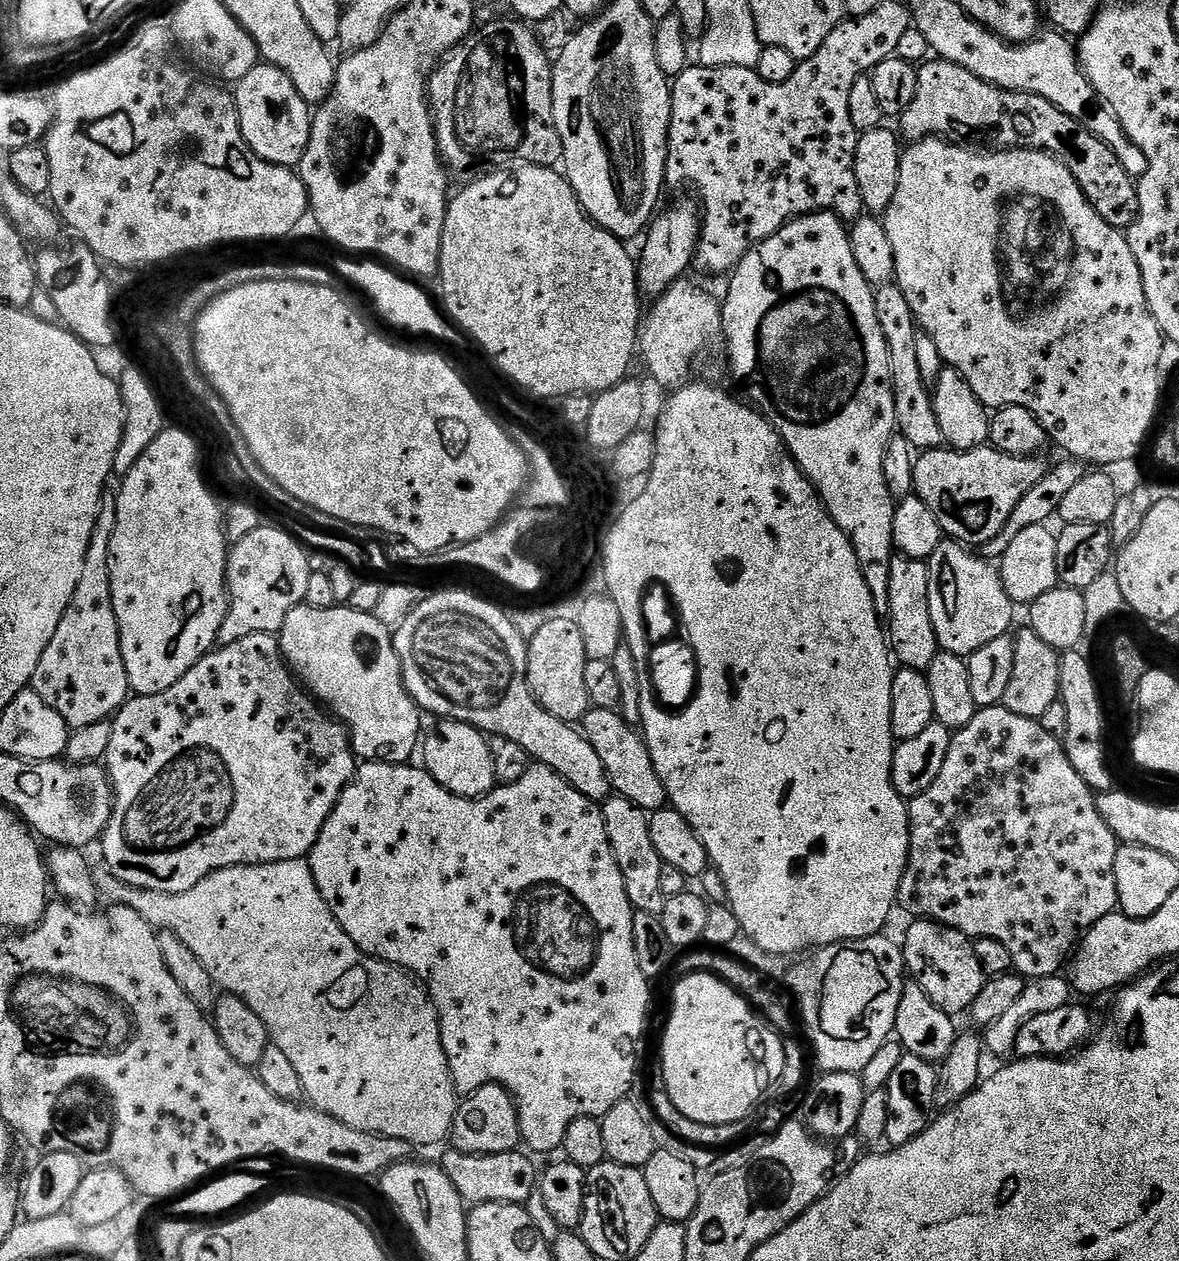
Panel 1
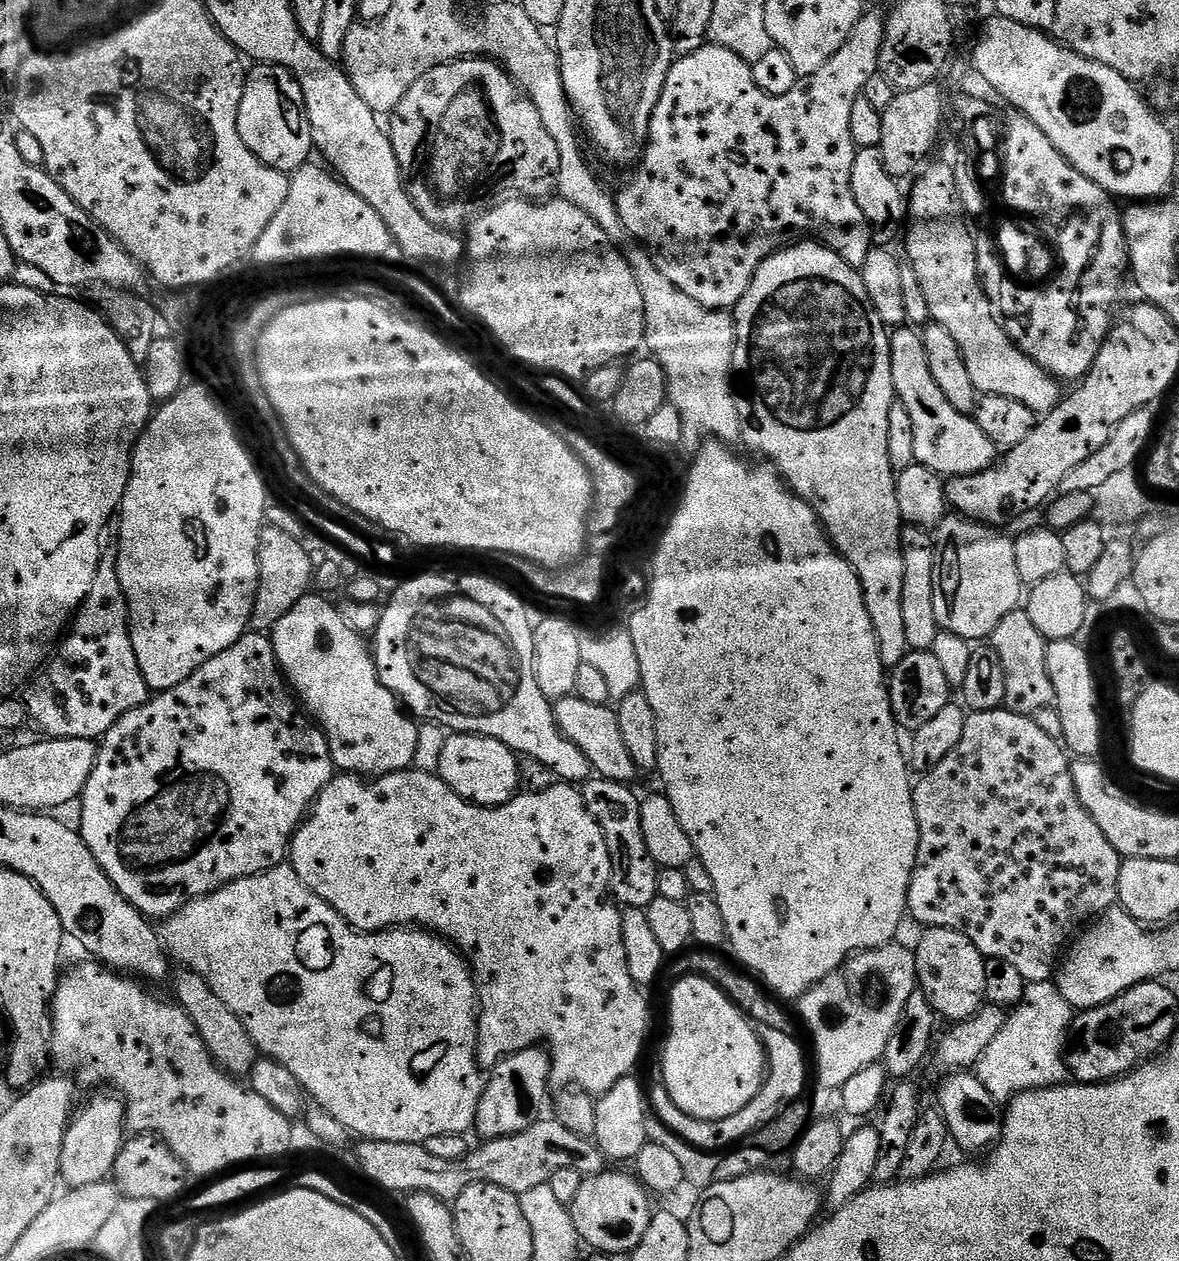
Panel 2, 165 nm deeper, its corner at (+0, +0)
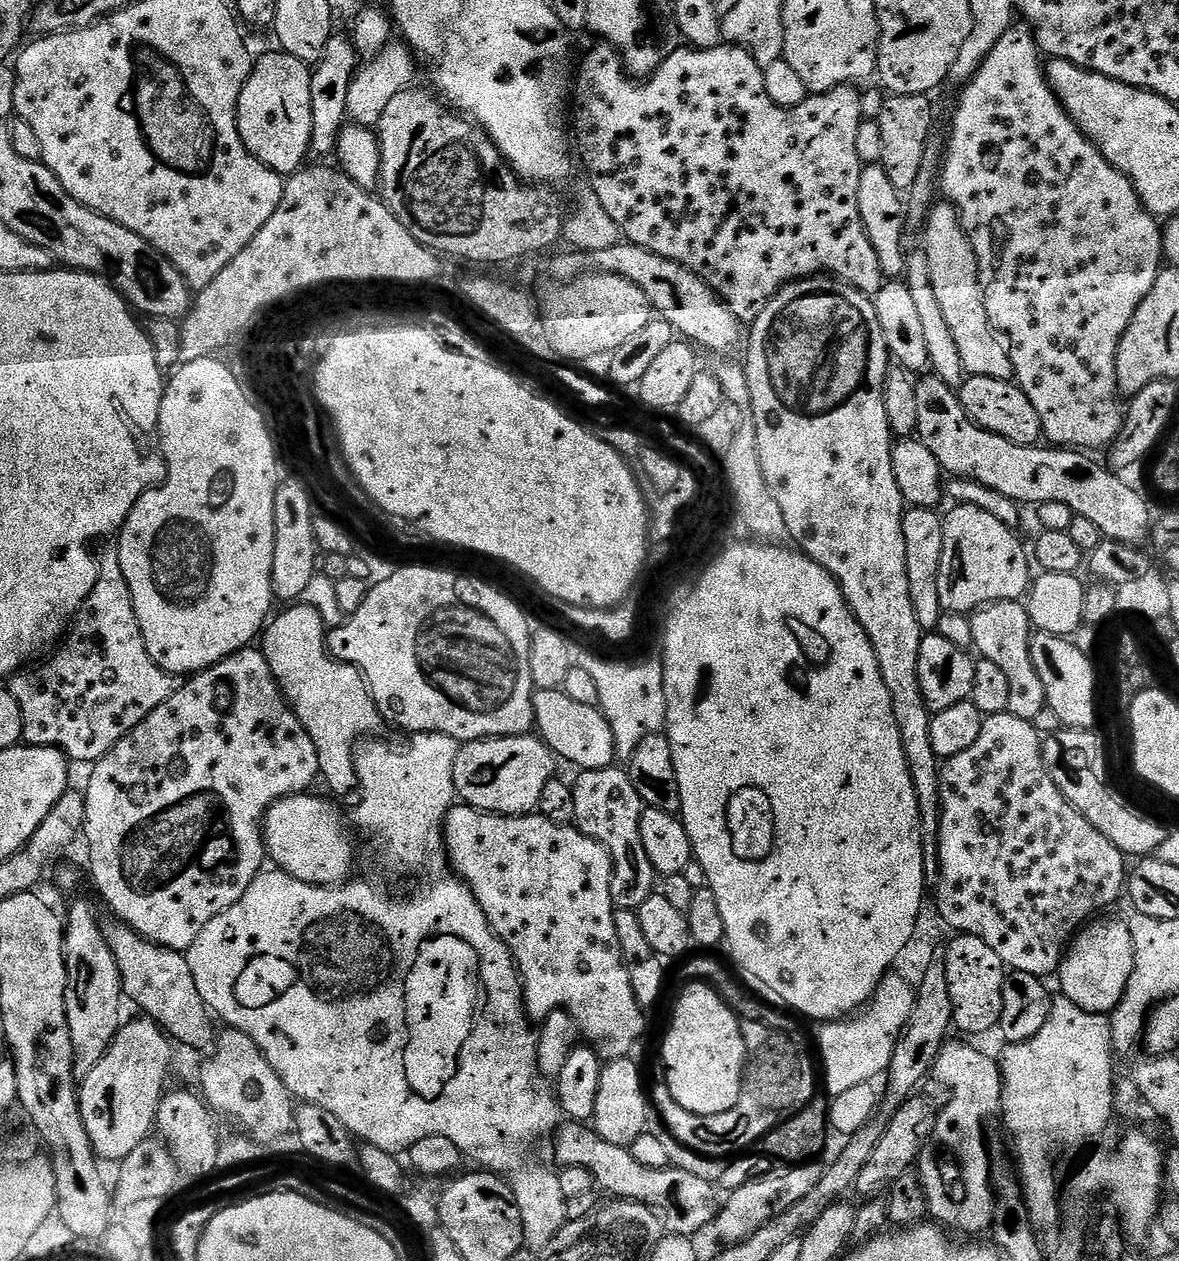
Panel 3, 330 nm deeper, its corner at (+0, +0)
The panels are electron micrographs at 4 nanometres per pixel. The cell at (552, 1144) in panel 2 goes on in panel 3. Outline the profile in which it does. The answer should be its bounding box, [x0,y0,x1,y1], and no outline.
[554,1122,718,1238]

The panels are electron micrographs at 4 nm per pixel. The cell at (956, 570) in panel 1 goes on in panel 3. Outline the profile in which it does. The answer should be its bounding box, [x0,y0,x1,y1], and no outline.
[938,504,1030,614]

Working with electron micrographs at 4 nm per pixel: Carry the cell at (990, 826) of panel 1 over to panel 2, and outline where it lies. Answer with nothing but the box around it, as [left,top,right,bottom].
[907,706,1122,984]

